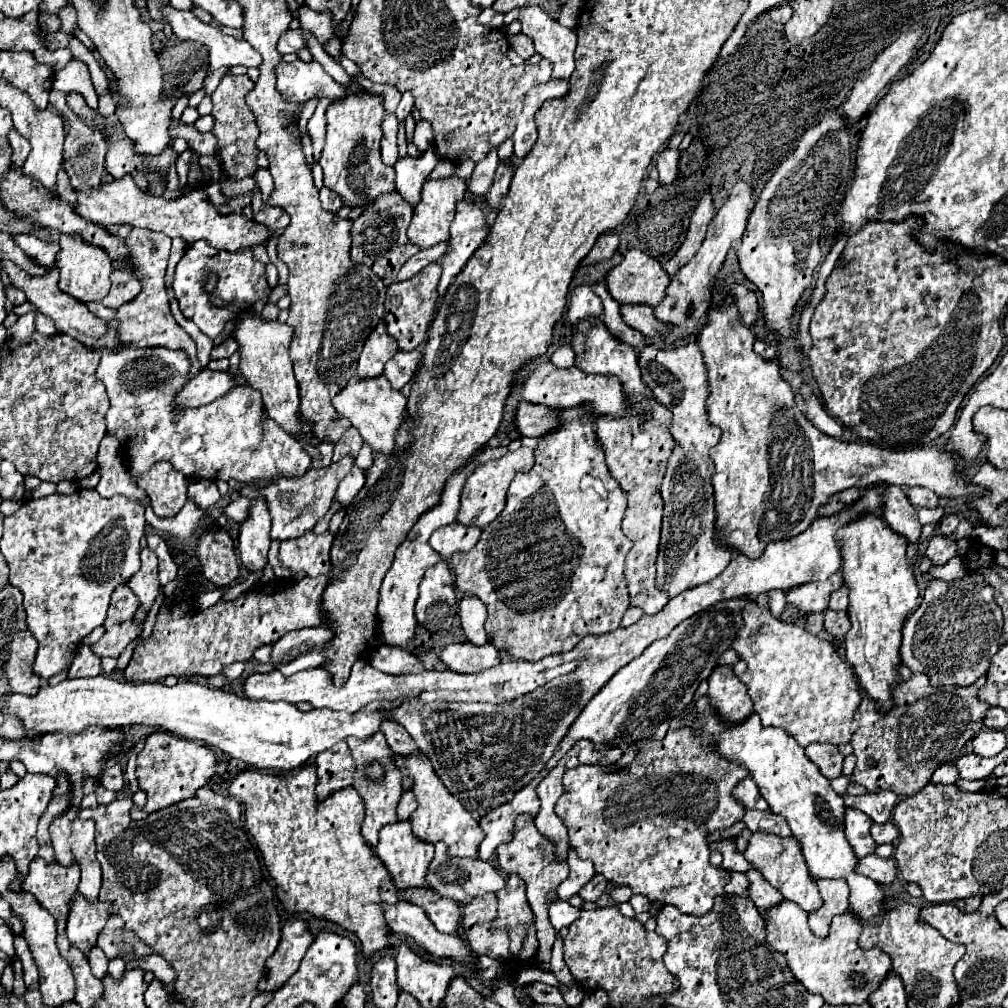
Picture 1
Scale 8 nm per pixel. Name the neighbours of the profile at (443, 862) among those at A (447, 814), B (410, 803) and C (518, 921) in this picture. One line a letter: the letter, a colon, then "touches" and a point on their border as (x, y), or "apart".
A: touches (453, 856)
B: apart
C: touches (505, 884)

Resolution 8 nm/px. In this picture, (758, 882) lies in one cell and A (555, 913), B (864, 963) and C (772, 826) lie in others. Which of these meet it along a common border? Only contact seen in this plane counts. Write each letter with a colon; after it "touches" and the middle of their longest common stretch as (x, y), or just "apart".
A: apart
B: touches (773, 907)
C: apart

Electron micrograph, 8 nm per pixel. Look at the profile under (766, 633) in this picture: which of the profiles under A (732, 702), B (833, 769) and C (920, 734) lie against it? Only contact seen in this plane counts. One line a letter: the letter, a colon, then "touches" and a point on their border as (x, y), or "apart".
A: touches (747, 692)
B: touches (821, 742)
C: touches (854, 714)

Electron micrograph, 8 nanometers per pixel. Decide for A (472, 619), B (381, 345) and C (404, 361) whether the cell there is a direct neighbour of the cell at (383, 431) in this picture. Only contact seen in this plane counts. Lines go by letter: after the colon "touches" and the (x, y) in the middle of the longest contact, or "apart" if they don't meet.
A: apart
B: touches (368, 378)
C: touches (390, 384)

